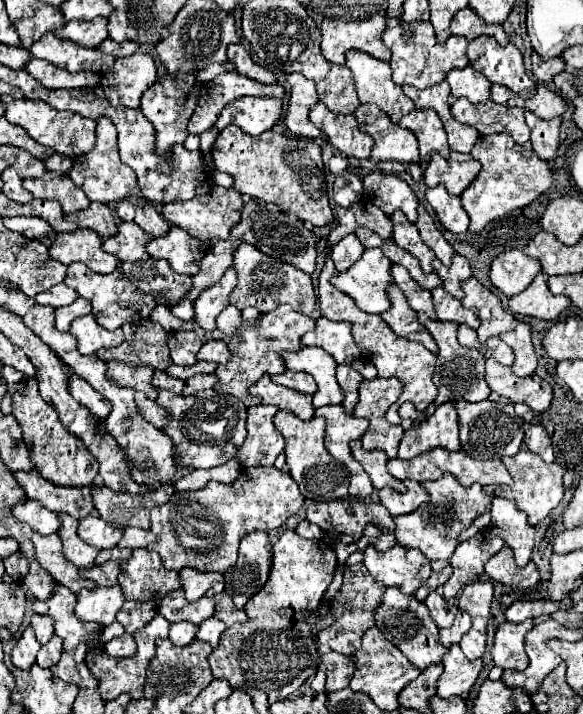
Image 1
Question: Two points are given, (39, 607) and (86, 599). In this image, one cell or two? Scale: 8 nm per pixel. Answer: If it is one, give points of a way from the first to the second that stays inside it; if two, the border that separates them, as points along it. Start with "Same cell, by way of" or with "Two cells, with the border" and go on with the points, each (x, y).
Two cells, with the border (76, 595), (77, 601), (74, 611), (77, 618), (82, 621), (97, 623), (103, 627)

